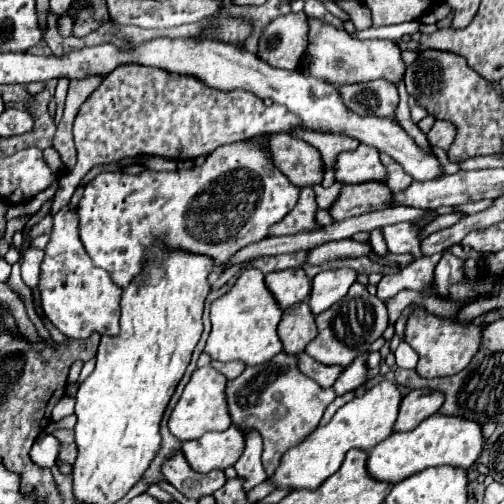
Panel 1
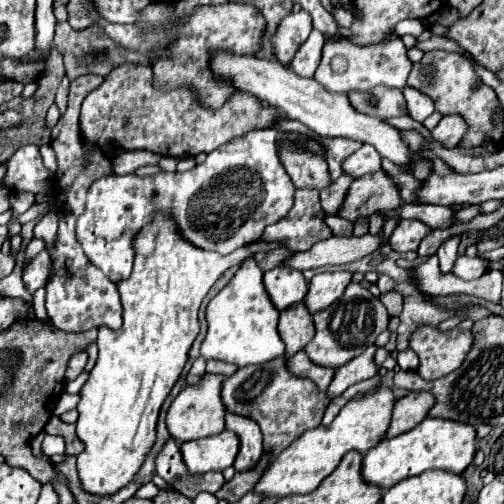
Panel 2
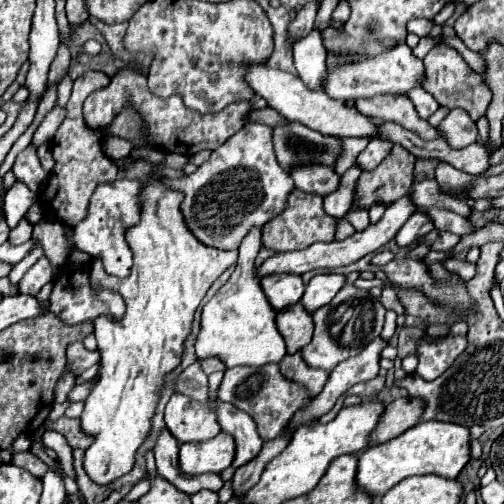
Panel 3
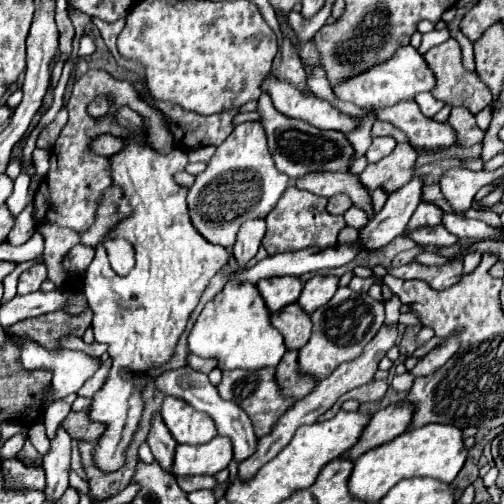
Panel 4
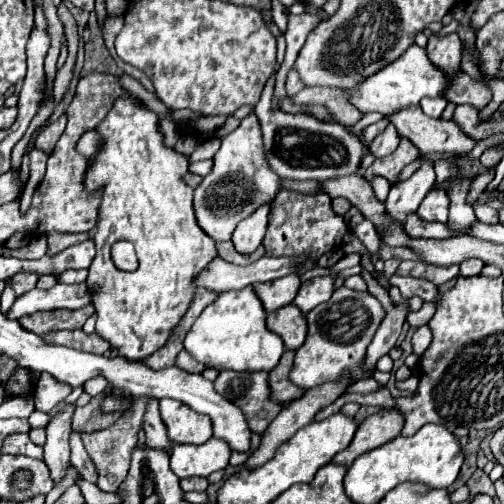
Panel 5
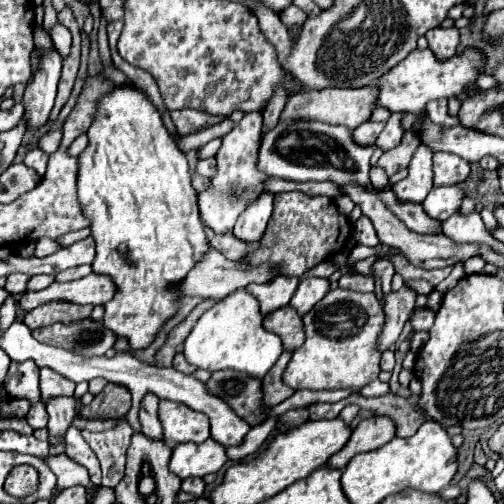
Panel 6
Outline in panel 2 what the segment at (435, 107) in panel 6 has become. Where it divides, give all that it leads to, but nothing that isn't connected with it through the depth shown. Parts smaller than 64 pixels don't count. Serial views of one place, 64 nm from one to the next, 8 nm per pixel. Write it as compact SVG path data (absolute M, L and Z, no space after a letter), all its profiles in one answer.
M404 88L404 96L408 102L408 110L412 120L416 122L424 122L436 108L434 108L434 100L428 98L426 94L422 94L416 88Z

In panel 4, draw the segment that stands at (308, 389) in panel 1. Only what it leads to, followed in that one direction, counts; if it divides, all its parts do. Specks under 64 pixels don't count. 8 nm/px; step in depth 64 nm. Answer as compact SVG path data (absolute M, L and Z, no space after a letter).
M262 368L256 372L246 372L246 370L224 372L222 382L218 384L218 392L224 400L232 400L250 416L250 420L254 424L254 432L258 438L266 436L272 430L272 426L278 422L278 418L286 412L286 408L290 408L294 404L294 400L286 400L280 396L272 368Z

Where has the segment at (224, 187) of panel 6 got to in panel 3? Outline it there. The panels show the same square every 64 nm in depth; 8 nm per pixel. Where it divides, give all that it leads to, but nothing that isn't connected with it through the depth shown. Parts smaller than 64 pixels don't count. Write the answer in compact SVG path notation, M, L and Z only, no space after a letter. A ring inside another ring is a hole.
M246 124L236 136L216 148L208 162L194 174L166 182L184 192L182 214L192 234L214 248L236 250L252 226L262 228L270 218L286 208L286 198L294 184L272 152L272 128L264 124ZM236 170L236 172L230 172Z

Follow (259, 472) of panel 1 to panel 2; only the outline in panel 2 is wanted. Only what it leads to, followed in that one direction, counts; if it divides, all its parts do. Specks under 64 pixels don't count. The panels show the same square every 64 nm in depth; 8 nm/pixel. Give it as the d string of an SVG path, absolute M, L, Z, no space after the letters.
M226 410L226 430L236 432L240 440L240 452L236 456L234 468L236 472L250 470L252 464L256 464L264 452L262 448L262 432L254 420L248 420L248 416L236 416L234 412Z

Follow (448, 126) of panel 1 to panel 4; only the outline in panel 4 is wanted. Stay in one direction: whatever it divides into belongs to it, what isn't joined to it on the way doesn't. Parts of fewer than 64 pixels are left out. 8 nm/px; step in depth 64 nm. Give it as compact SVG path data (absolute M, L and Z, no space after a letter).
M452 108L448 124L458 132L460 146L472 146L484 140L484 130L478 128L476 116L468 112L468 108Z

